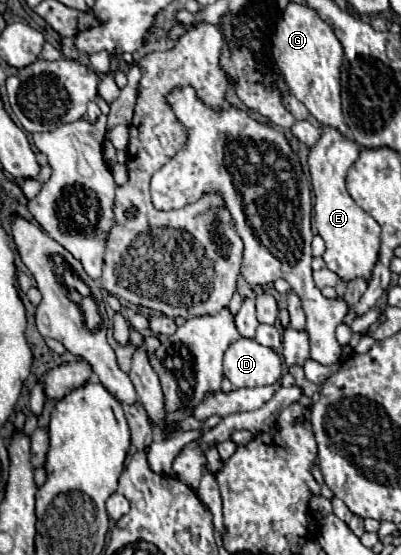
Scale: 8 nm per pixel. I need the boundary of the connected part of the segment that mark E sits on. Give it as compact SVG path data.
M322 128L322 136L316 142L316 146L310 148L310 156L308 156L308 168L310 168L312 192L314 192L316 230L326 242L324 262L344 282L350 282L354 278L364 278L366 282L370 282L380 252L378 222L370 214L366 214L346 190L346 174L350 166L358 160L358 154L360 150L350 138L338 134L338 130L334 128Z

